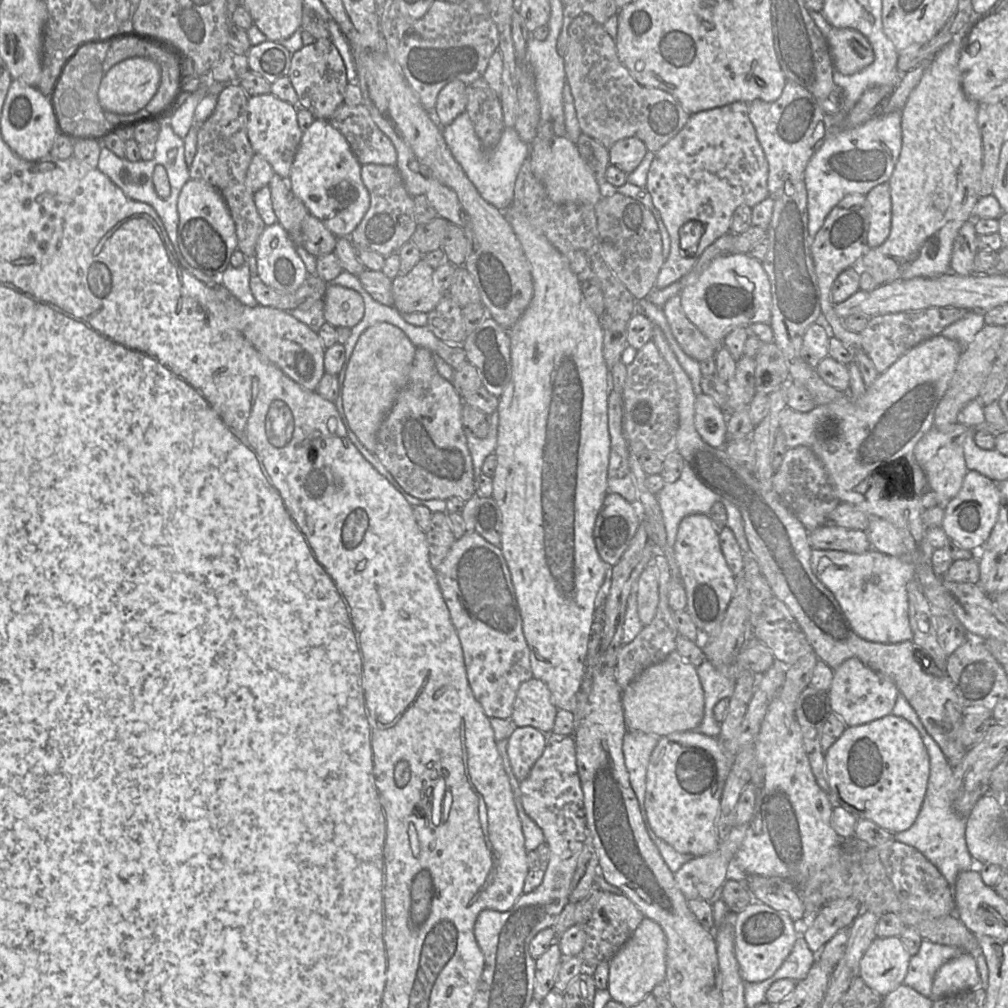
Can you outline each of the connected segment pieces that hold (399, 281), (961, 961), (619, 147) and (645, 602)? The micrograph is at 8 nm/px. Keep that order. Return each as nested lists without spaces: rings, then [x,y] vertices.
[[[422,258],[407,274],[392,279],[392,294],[393,306],[401,314],[428,314],[447,293],[440,291],[434,278],[434,268]]]
[[[963,953],[943,964],[935,974],[931,999],[979,987],[980,976],[973,955]]]
[[[636,137],[624,138],[609,148],[609,162],[626,174],[633,172],[648,152],[645,144]]]
[[[647,565],[637,580],[638,615],[644,626],[653,620],[658,602],[658,568],[656,565]]]

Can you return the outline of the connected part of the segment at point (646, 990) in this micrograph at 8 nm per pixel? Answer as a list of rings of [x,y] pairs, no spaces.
[[[644,917],[626,943],[609,960],[607,989],[611,999],[631,1006],[652,993],[653,988],[666,978],[666,948],[666,937],[660,925]]]

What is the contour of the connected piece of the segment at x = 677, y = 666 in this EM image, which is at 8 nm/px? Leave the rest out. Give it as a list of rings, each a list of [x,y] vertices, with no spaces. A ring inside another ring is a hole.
[[[674,650],[663,661],[644,669],[623,690],[622,705],[628,730],[655,736],[695,731],[704,716],[704,693],[697,668]]]

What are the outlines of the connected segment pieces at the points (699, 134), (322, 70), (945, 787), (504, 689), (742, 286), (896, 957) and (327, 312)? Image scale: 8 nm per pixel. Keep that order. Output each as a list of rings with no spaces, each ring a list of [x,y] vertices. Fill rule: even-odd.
[[[734,102],[691,115],[682,130],[655,153],[648,172],[646,190],[651,195],[670,237],[670,254],[658,274],[656,289],[680,281],[692,270],[706,248],[719,237],[731,232],[733,214],[739,206],[753,208],[769,197],[768,168],[764,151],[749,118],[749,103],[745,102]],[[691,220],[701,222],[704,233],[696,253],[686,254],[680,247],[679,232],[681,227]]]
[[[321,38],[292,54],[287,75],[298,96],[298,105],[316,118],[328,120],[344,103],[348,85],[347,72],[337,48],[330,39]]]
[[[898,694],[891,714],[897,717],[903,717],[915,726],[922,737],[930,758],[930,777],[919,815],[908,830],[894,835],[895,840],[913,846],[920,851],[938,868],[953,890],[960,872],[977,868],[977,863],[973,860],[966,843],[965,833],[968,817],[958,815],[953,808],[955,799],[953,767],[937,742],[927,732],[917,712],[903,694]]]
[[[476,531],[466,532],[455,540],[435,573],[460,640],[475,699],[488,718],[511,719],[519,686],[532,679],[533,673],[510,571],[501,549]]]
[[[730,253],[720,256],[698,276],[696,281],[683,287],[681,305],[688,319],[717,347],[723,345],[727,334],[738,327],[753,323],[769,323],[771,319],[771,284],[762,262],[746,253]]]
[[[899,936],[876,937],[860,960],[859,976],[884,997],[903,983],[910,957]]]
[[[328,284],[323,300],[325,321],[335,328],[353,328],[364,316],[363,298],[353,289]]]

